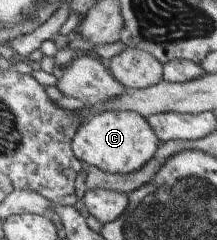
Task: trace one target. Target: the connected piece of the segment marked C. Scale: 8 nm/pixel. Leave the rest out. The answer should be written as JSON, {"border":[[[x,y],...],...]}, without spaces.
{"border":[[[115,109],[97,112],[88,119],[75,134],[73,148],[75,155],[89,166],[99,167],[105,173],[127,174],[146,166],[158,153],[162,144],[159,133],[143,115],[135,111]]]}

